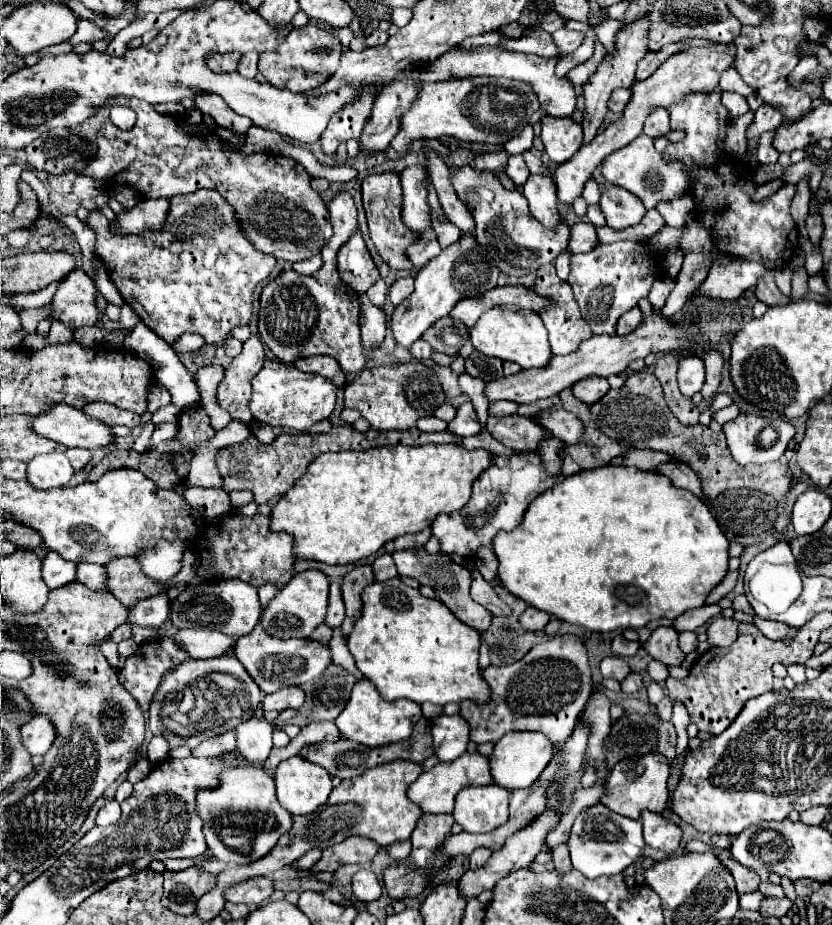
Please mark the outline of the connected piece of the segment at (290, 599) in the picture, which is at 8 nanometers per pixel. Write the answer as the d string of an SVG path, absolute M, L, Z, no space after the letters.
M308 569L302 573L296 573L286 587L282 587L276 597L268 603L268 607L262 613L262 623L270 635L288 639L298 637L306 639L326 617L328 607L328 577L318 569Z

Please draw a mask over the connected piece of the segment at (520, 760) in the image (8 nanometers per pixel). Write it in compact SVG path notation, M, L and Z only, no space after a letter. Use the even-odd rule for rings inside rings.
M514 731L514 733L506 733L494 747L494 753L490 757L490 765L492 765L492 777L494 783L514 791L514 789L526 789L530 787L540 773L546 769L546 765L550 763L554 755L554 743L550 743L550 739L544 733L530 733L530 731Z

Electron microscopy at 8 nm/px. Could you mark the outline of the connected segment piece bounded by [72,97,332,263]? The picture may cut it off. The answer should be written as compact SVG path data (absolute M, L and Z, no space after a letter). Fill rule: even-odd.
M112 97L82 127L72 127L72 131L98 147L96 157L78 171L80 175L90 175L106 185L130 185L144 199L170 199L204 187L216 189L234 207L246 237L266 255L296 263L320 255L332 237L326 203L310 187L312 177L306 169L290 157L272 153L242 157L236 149L222 145L214 133L188 133L174 117L156 113L144 101L126 101L126 97ZM112 105L126 105L136 111L138 121L134 129L122 131L108 119Z

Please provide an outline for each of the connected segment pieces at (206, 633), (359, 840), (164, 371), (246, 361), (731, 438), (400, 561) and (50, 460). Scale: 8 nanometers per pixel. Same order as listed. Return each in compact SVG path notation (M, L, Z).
M180 629L174 637L176 643L184 645L192 659L212 659L226 655L238 637L222 635L212 629Z
M348 837L346 841L324 849L324 855L314 865L314 869L316 871L328 871L328 869L336 871L338 867L348 865L348 863L364 865L364 863L370 863L378 851L380 851L380 845L374 845L374 841L366 837Z
M142 321L126 335L124 339L124 345L126 349L132 349L138 357L150 361L154 365L154 373L156 373L156 379L170 391L172 395L172 403L180 409L192 409L192 407L200 407L200 393L198 393L198 387L192 379L192 375L188 373L188 369L182 365L182 361L178 359L178 355L172 351L170 345L166 345L166 341L162 341L162 337L158 337L150 327L142 325Z
M250 337L244 343L242 353L232 361L232 365L226 369L224 379L218 385L218 401L224 409L230 411L232 419L238 421L250 421L250 379L262 369L262 361L266 361L264 345L258 337Z
M756 413L738 415L736 419L724 423L722 431L726 435L726 443L728 443L732 457L740 465L778 461L782 457L782 453L788 449L790 439L796 435L796 429L784 417L780 417L780 415L756 415Z
M414 547L414 549L406 549L406 551L394 551L392 553L396 569L400 575L406 577L414 577L418 579L422 585L430 585L434 587L438 601L442 601L460 621L464 621L466 625L478 629L478 631L486 631L492 619L492 613L488 609L484 609L482 605L478 605L476 601L472 601L470 597L470 571L462 565L458 565L450 555L446 553L426 553L424 547Z
M60 451L38 455L28 463L28 481L36 489L52 489L66 485L74 475L68 457Z

